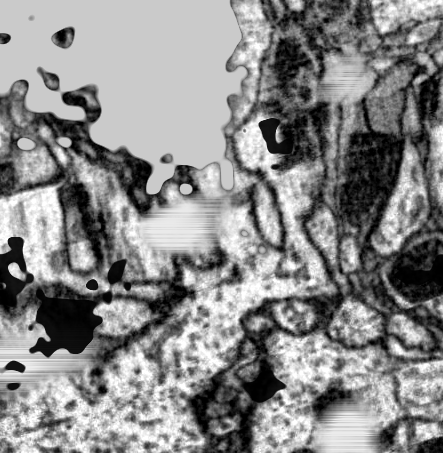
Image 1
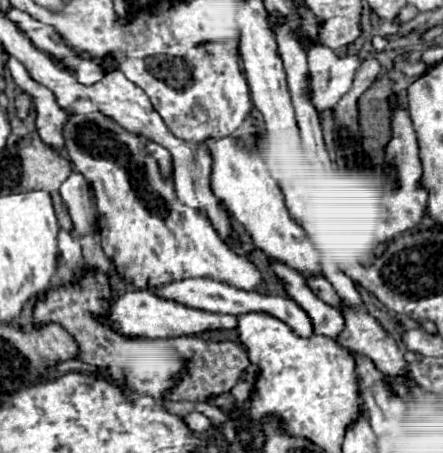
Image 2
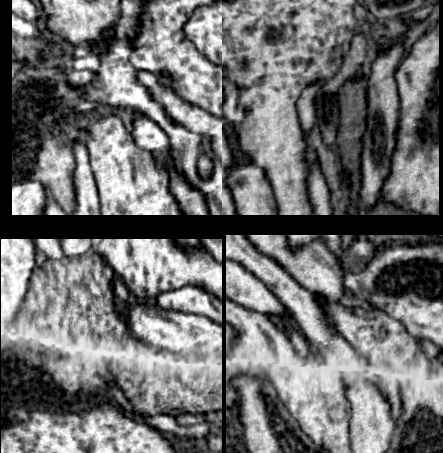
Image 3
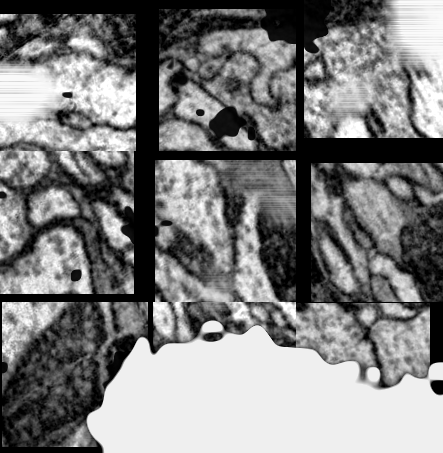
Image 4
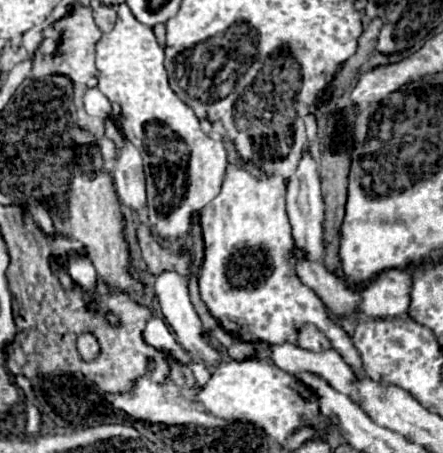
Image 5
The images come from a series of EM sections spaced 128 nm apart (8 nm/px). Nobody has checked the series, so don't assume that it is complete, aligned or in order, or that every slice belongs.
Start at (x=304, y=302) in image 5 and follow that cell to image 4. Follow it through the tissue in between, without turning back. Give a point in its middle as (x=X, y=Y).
(x=180, y=189)

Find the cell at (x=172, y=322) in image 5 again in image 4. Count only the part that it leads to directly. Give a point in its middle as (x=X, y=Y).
(x=193, y=103)

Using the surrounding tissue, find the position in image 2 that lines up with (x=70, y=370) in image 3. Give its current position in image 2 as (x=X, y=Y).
(x=61, y=359)

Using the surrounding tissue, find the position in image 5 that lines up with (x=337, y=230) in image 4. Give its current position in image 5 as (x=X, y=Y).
(x=124, y=203)

